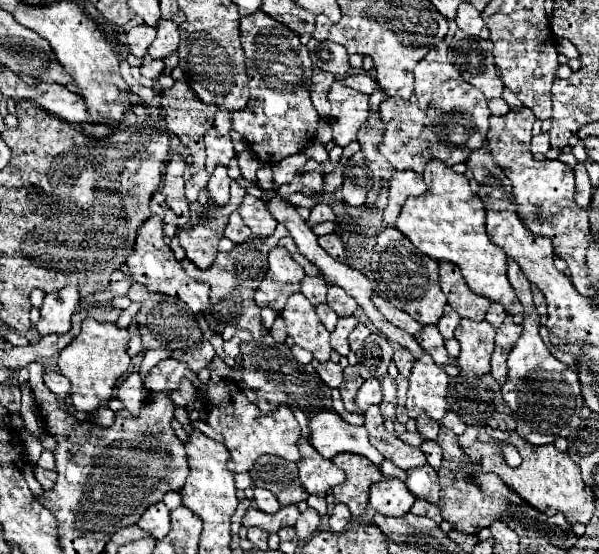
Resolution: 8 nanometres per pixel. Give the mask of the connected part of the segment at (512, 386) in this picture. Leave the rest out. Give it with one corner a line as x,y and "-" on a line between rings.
509,261
507,277
525,311
523,311
523,335
519,337
513,351
509,353
509,359
507,359
509,379
505,381
505,385
501,385
501,395
511,407
511,413
517,421
515,431
533,445
547,445
547,443
553,443
557,437
567,437
571,431
579,427
581,423
579,411
583,407
581,385
579,385
577,371
557,361
545,347
539,335
541,323
539,323
539,313
533,305
531,283
521,273
515,261

